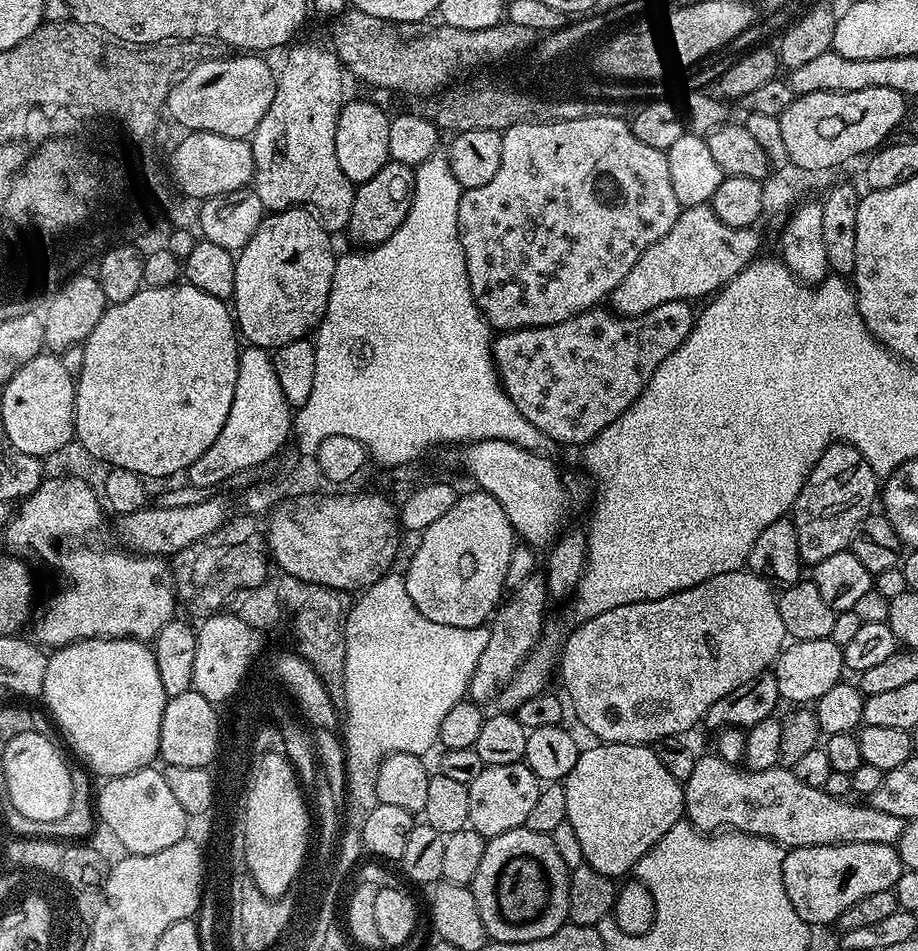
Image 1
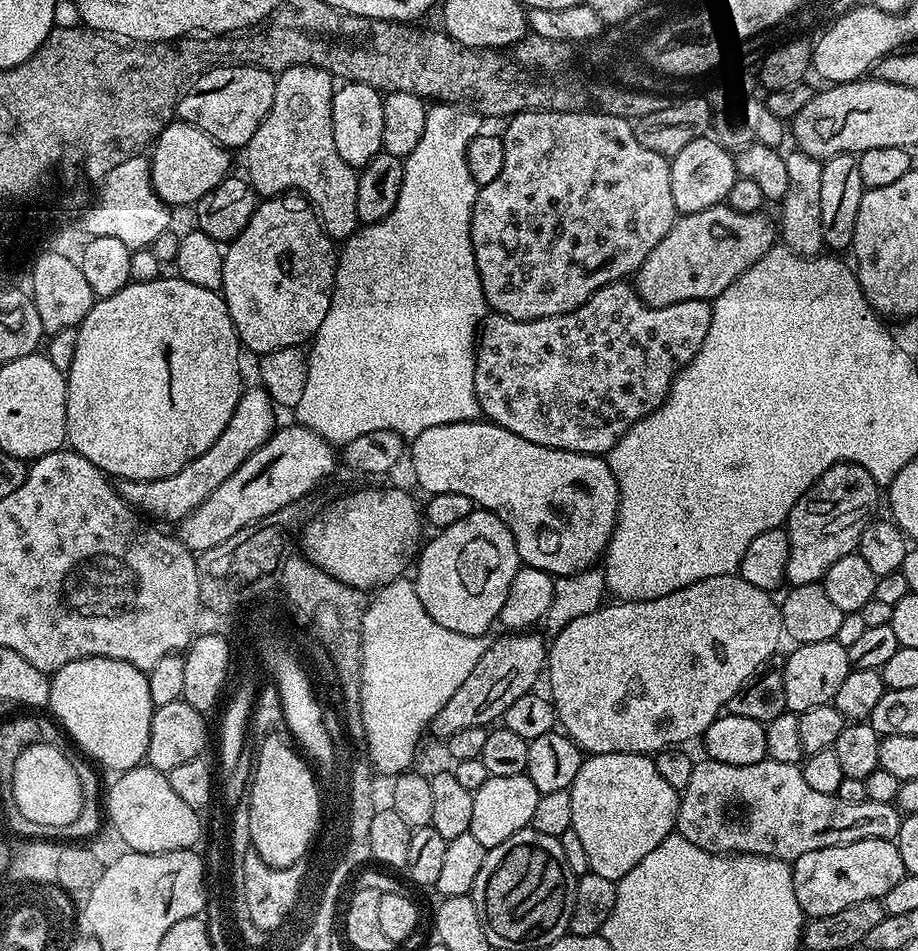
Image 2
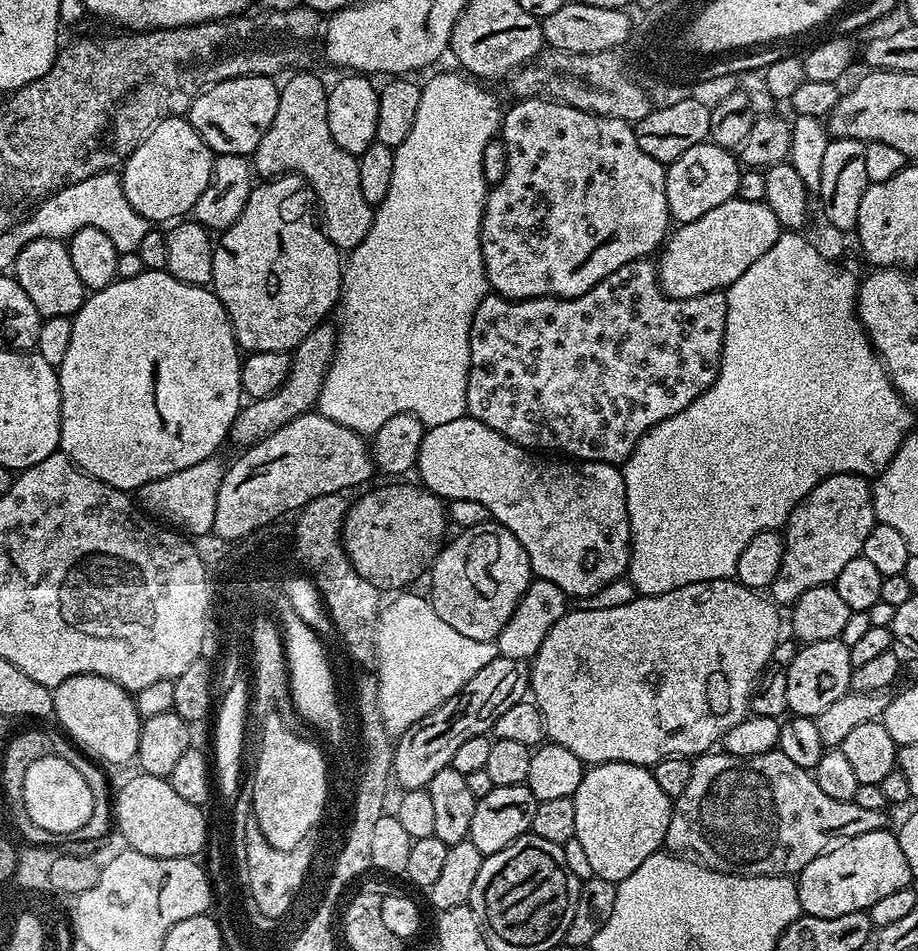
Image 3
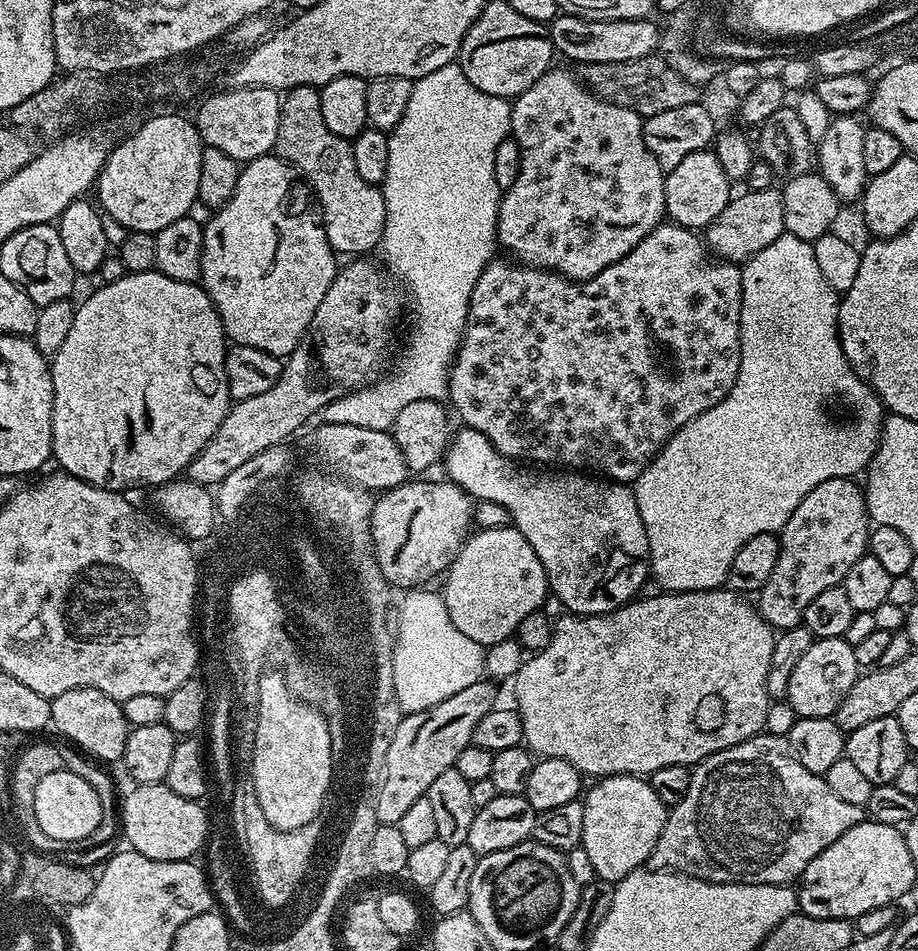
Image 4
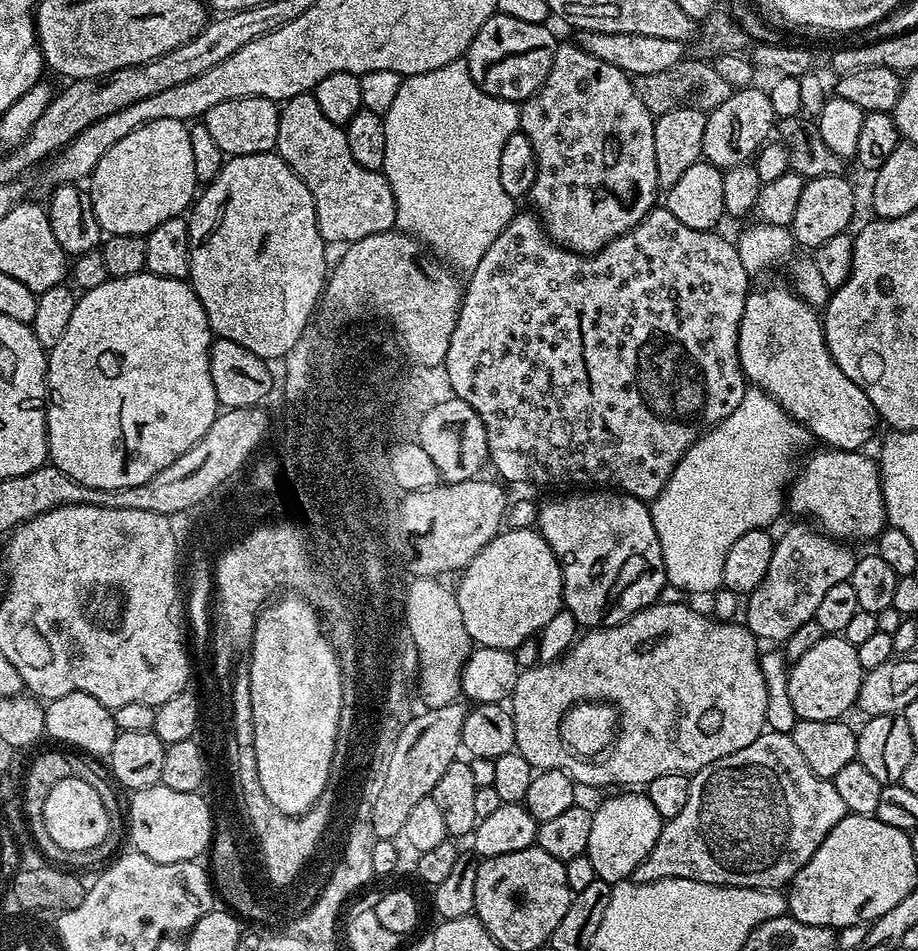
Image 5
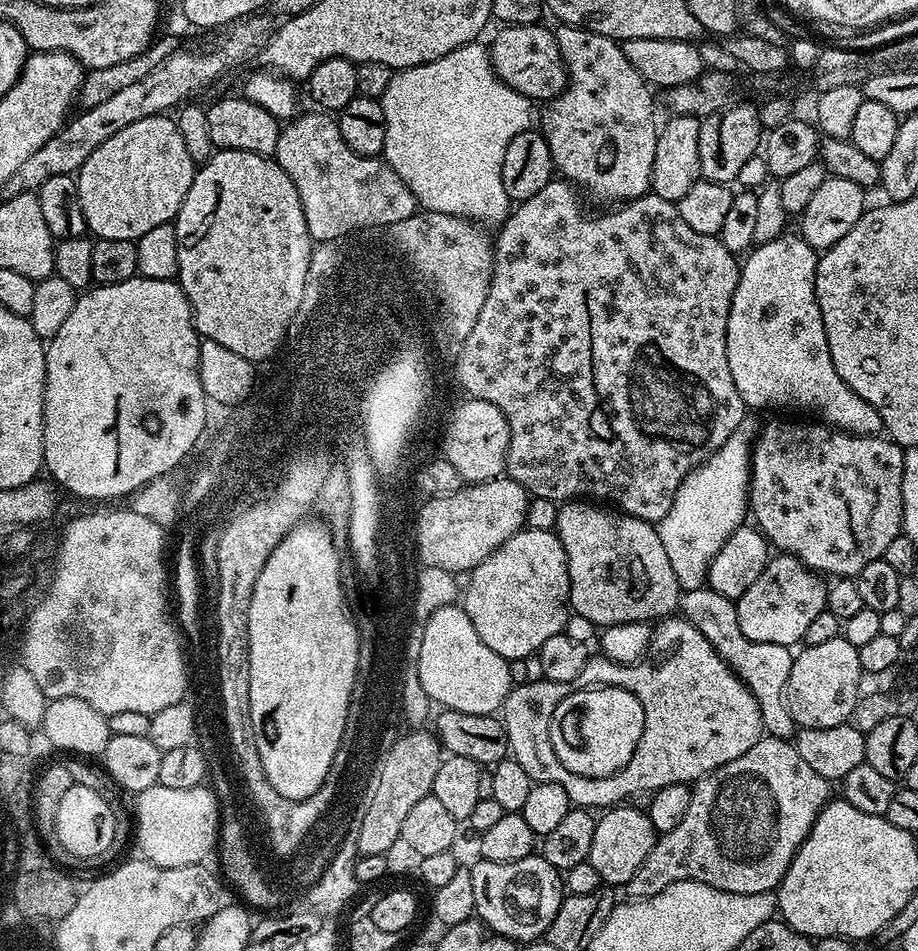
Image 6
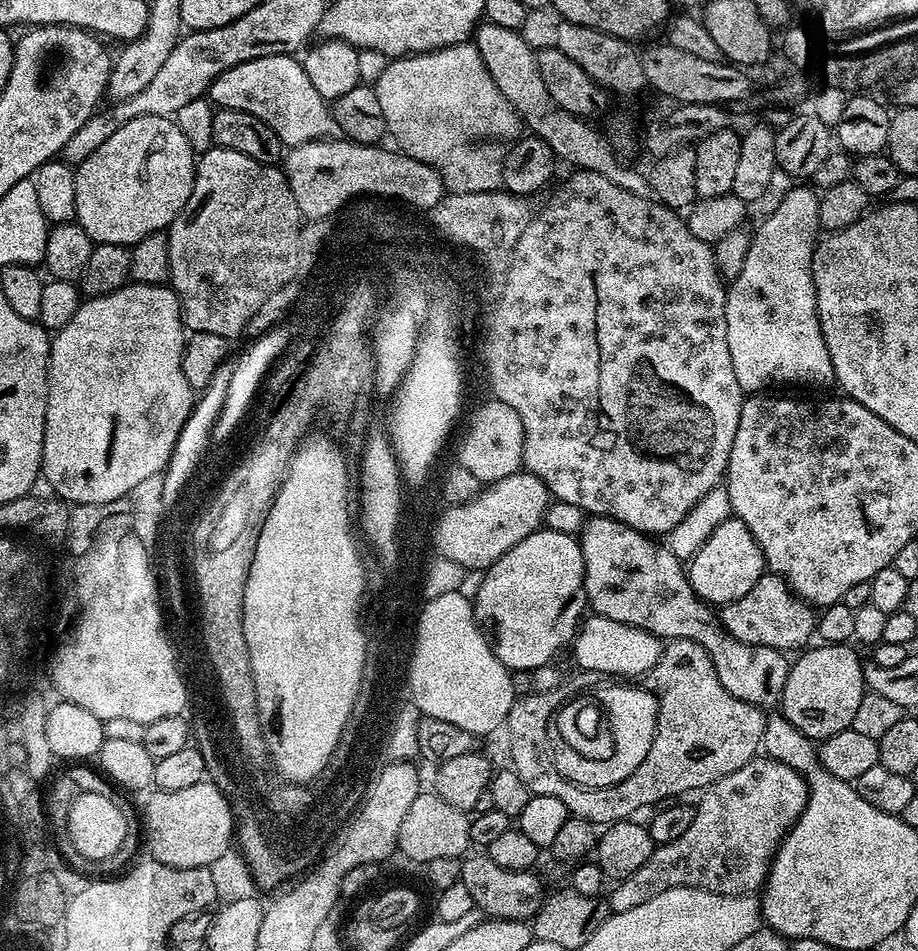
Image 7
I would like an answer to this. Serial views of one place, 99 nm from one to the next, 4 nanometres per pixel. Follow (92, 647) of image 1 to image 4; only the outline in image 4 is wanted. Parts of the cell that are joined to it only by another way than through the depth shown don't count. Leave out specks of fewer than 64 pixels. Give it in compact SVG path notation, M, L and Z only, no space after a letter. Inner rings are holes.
M75 688L55 697L52 700L51 727L57 728L68 739L65 741L71 742L81 753L100 762L119 761L123 757L130 731L121 701L102 694L96 688Z

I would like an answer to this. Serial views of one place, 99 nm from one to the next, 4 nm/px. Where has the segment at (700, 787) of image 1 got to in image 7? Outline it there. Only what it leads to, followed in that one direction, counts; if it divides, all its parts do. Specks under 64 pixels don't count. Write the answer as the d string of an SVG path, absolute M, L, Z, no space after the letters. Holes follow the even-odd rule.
M763 754L757 755L746 766L738 766L734 774L726 774L709 784L699 793L700 801L695 801L694 822L669 844L658 844L653 847L650 858L634 870L626 879L619 881L612 892L610 908L612 912L634 910L650 898L658 898L666 890L675 888L701 888L723 896L751 896L759 893L768 879L768 869L784 841L788 831L796 824L796 819L808 801L808 783L800 774L800 769L792 768Z

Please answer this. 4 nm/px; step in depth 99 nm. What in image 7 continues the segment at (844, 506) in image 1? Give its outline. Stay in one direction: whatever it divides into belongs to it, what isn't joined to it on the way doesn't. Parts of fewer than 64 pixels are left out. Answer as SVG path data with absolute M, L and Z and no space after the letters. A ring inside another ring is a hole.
M775 574L760 576L758 582L754 582L754 586L750 586L746 594L742 594L742 598L723 605L718 615L720 625L731 636L738 638L738 642L750 642L750 646L770 646L781 650L803 649L809 643L807 640L813 639L818 619L817 613Z

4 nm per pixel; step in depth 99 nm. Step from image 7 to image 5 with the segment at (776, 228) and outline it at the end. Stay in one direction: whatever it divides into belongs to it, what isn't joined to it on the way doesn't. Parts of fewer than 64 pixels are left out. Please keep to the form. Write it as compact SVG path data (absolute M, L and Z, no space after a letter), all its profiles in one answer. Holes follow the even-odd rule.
M791 287L788 288L760 288L749 291L746 298L746 306L742 310L742 318L738 326L738 358L740 359L740 369L744 372L744 379L749 385L755 386L760 391L765 392L772 400L776 400L784 407L784 411L788 415L794 417L796 421L805 428L813 437L816 436L821 441L821 445L830 448L841 448L847 452L859 452L872 440L872 435L876 432L876 424L878 425L878 417L874 410L874 402L870 402L870 398L866 398L866 394L854 382L850 382L850 378L846 378L846 374L842 374L842 370L838 370L838 366L834 362L834 358L830 354L830 350L824 341L824 325L821 315L813 305L808 304L802 297L796 295Z

